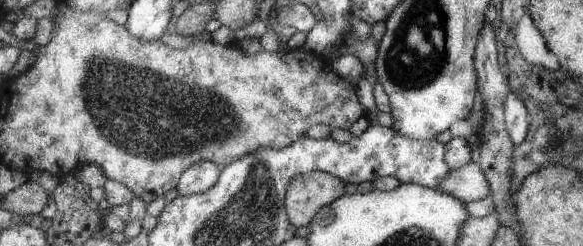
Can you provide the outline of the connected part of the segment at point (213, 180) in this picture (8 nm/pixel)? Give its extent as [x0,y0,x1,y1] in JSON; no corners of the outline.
[177,161,223,197]

